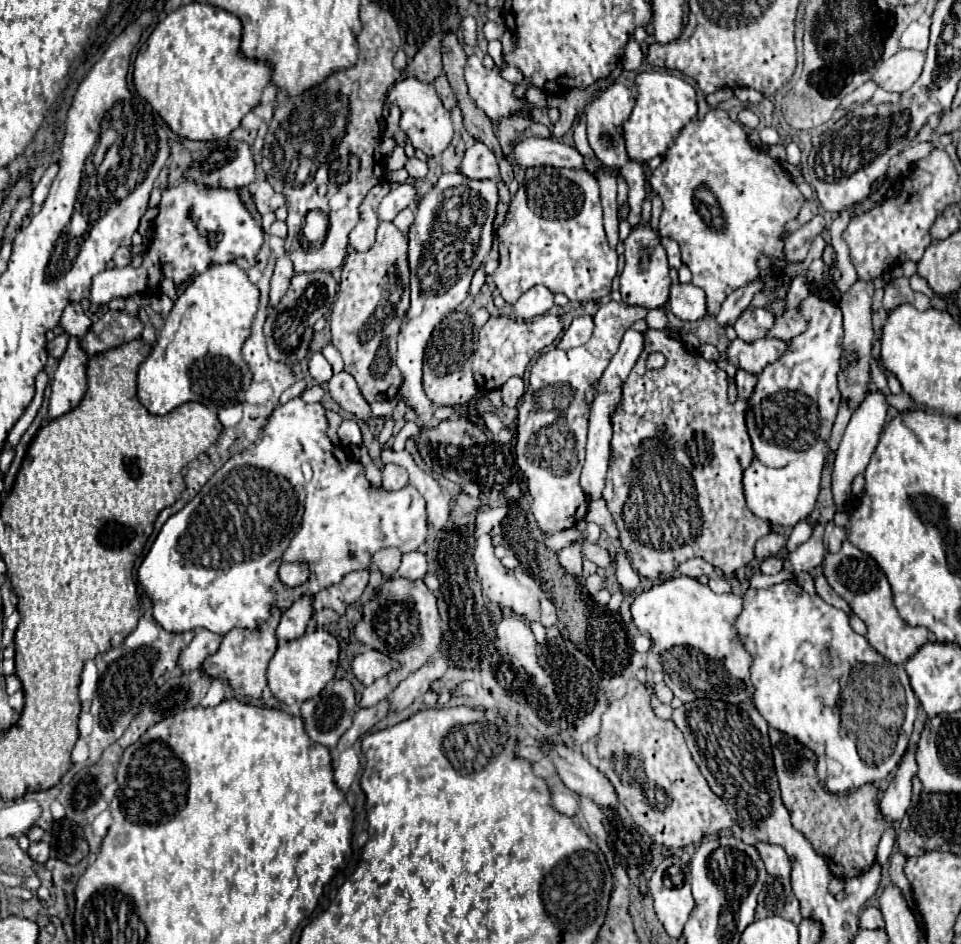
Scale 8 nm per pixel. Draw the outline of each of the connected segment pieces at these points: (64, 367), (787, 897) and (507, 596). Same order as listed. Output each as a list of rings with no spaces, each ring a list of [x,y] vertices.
[[[70,338],[70,348],[62,356],[58,370],[50,382],[52,394],[48,402],[48,418],[60,418],[74,410],[86,394],[86,362],[88,356],[82,352],[78,338]]]
[[[768,878],[760,896],[758,896],[758,908],[756,908],[756,920],[768,918],[768,916],[782,916],[786,920],[792,920],[796,926],[802,922],[798,900],[792,892],[788,878]]]
[[[482,534],[476,540],[476,550],[474,550],[474,564],[476,564],[476,572],[482,580],[484,586],[484,594],[500,608],[508,608],[518,616],[524,616],[530,622],[540,622],[540,596],[542,590],[540,586],[526,574],[520,570],[508,570],[502,566],[502,562],[494,556],[494,548],[492,548],[492,538],[490,534]]]

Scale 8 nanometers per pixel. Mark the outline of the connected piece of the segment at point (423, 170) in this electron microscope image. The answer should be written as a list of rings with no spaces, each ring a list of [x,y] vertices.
[[[410,158],[410,160],[406,162],[406,170],[408,170],[408,174],[410,174],[412,178],[422,180],[422,178],[426,178],[426,174],[428,174],[428,164],[426,164],[426,162],[420,162],[418,158]]]

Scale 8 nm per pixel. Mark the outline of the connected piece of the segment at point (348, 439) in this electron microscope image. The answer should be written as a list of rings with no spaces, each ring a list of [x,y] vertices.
[[[342,420],[340,428],[338,428],[338,436],[340,436],[340,442],[346,446],[346,444],[360,445],[363,442],[362,434],[358,424],[354,420]]]

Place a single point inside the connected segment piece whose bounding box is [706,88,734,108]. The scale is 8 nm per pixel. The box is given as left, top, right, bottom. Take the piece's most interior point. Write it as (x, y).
(714, 99)

